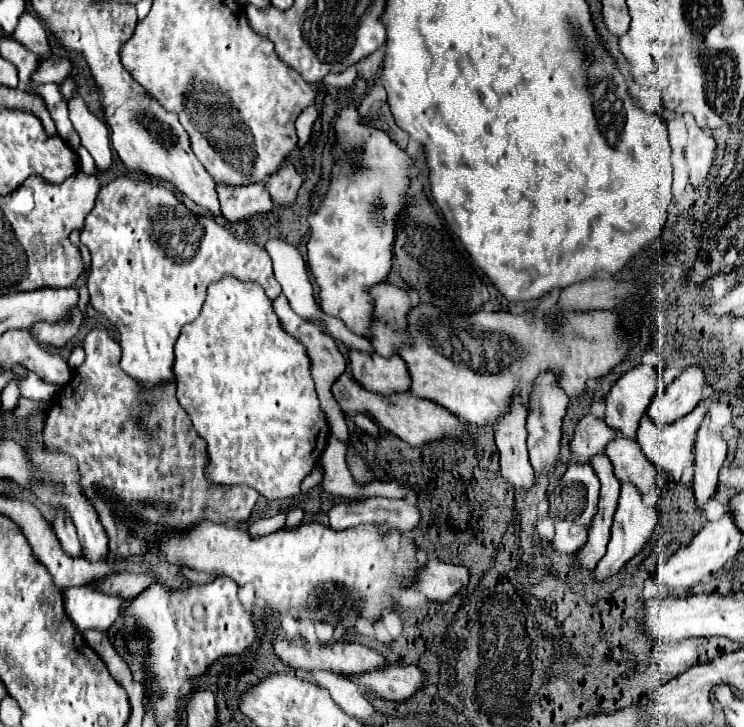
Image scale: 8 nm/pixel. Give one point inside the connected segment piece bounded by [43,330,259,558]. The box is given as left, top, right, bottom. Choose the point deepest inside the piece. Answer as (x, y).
(139, 484)

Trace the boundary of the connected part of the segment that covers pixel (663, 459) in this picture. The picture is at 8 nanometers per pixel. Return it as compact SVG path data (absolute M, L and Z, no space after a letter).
M713 392L713 396L701 400L701 402L695 406L693 412L685 414L681 420L675 420L673 424L661 426L661 428L656 427L647 415L643 416L641 426L639 426L639 430L637 430L637 442L639 442L641 450L645 452L645 456L647 456L661 472L665 472L671 482L679 482L679 478L681 478L681 474L685 472L685 468L693 466L693 462L695 462L695 456L693 456L693 440L695 440L697 428L701 426L703 418L707 416L709 406L711 406L713 402L717 402L721 396L723 396L723 392Z

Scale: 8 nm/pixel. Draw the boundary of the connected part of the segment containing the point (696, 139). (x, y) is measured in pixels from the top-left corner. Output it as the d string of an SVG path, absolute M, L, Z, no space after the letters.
M685 114L685 124L687 124L687 146L685 146L685 160L689 168L689 178L691 186L699 188L705 186L711 174L711 166L715 160L717 152L717 142L711 134L705 134L693 116Z

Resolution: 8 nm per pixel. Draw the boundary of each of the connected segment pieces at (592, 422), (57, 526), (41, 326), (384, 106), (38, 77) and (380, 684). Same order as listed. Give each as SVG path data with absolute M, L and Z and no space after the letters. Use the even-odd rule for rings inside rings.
M587 414L579 420L575 428L571 450L577 452L579 462L589 462L589 458L593 454L599 454L601 448L605 448L605 444L613 440L613 436L617 436L617 432L613 432L613 428L605 424L605 420Z
M57 508L55 512L55 520L53 520L53 530L63 546L63 550L71 556L81 556L81 546L79 546L79 540L77 540L77 532L65 512L65 508Z
M75 308L73 318L69 324L57 322L57 324L47 324L47 322L37 322L31 326L29 332L33 332L33 340L39 344L51 344L51 346L65 346L81 328L81 312Z
M375 84L375 86L363 96L363 100L361 100L361 104L359 104L359 110L361 110L363 114L369 114L371 124L375 124L377 128L383 128L401 148L407 148L409 136L395 126L395 120L393 120L391 108L389 108L389 104L387 104L387 92L385 92L385 86L383 86L383 84Z
M55 58L53 60L45 60L39 64L39 70L33 76L35 84L45 84L45 82L55 82L61 84L61 80L65 80L65 76L71 76L75 72L75 62L71 62L69 58Z
M393 666L367 672L359 676L359 682L371 686L377 696L387 700L409 700L413 694L425 688L427 672L419 666Z

